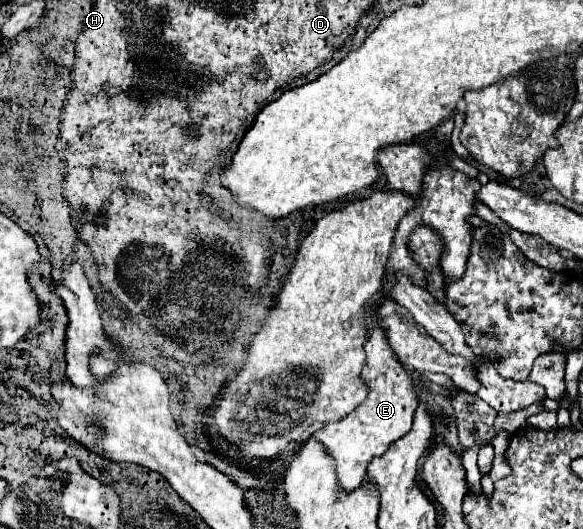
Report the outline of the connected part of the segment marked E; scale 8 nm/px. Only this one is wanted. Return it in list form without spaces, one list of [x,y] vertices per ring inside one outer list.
[[[380,323],[374,327],[364,349],[366,349],[366,367],[362,371],[362,377],[370,387],[368,397],[350,415],[334,423],[326,423],[322,429],[314,433],[314,437],[322,441],[328,453],[336,459],[338,481],[344,491],[360,487],[366,477],[366,467],[370,459],[382,455],[392,441],[400,439],[412,429],[414,413],[418,407],[416,381],[412,373],[406,371],[400,359],[394,355],[394,349],[390,347]]]

